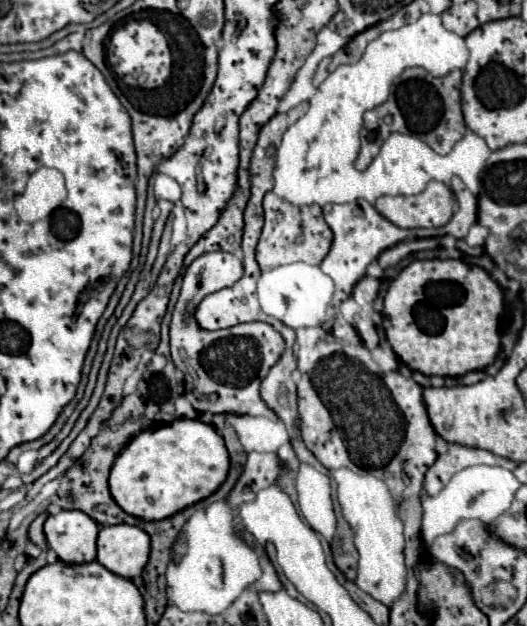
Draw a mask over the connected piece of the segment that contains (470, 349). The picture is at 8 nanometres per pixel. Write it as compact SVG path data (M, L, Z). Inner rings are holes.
M414 260L388 286L384 296L384 330L396 356L426 376L464 376L494 364L500 350L498 318L504 308L502 288L480 266L462 260Z

